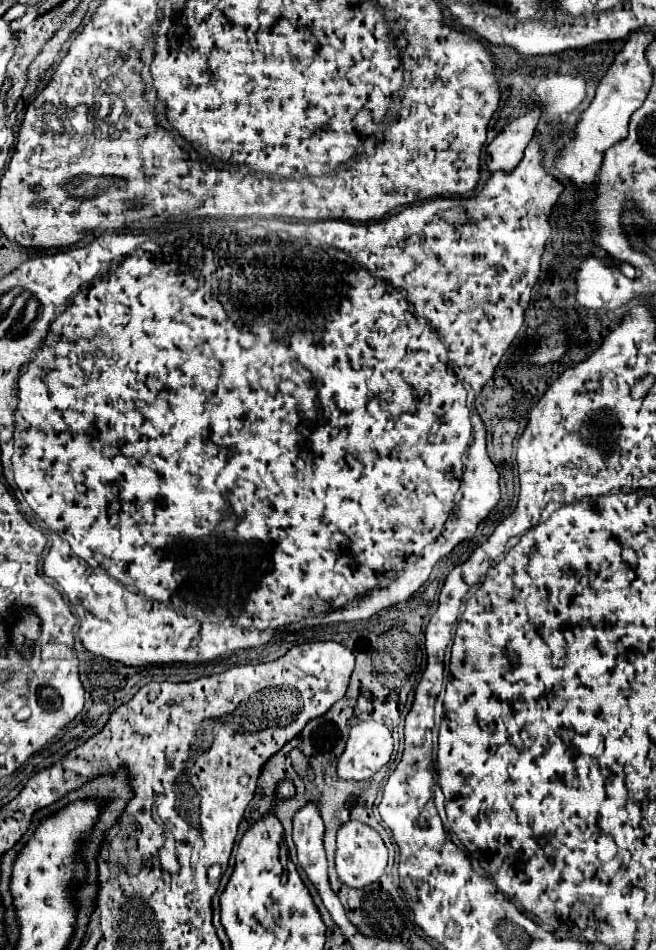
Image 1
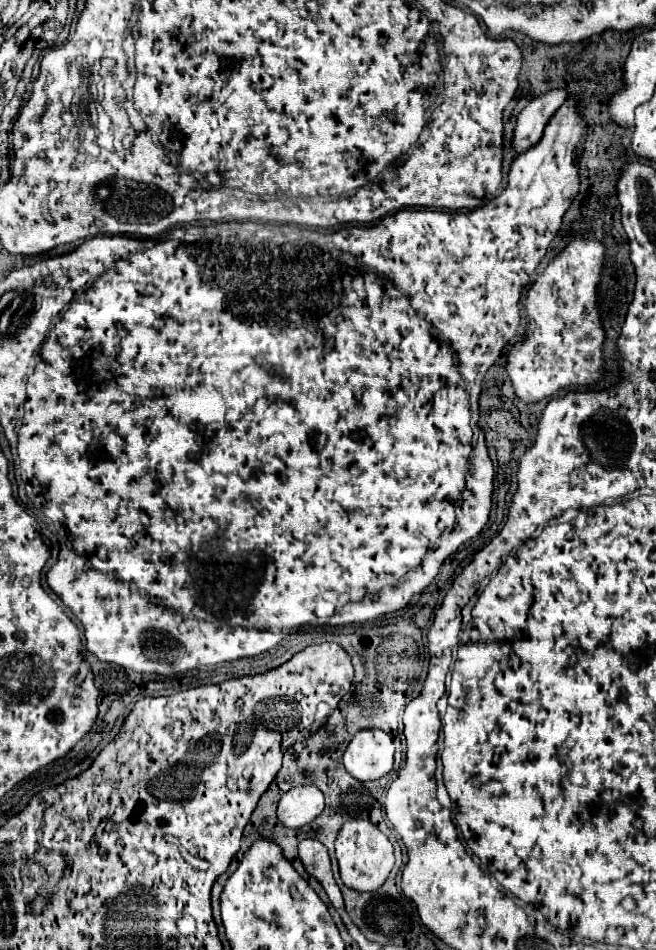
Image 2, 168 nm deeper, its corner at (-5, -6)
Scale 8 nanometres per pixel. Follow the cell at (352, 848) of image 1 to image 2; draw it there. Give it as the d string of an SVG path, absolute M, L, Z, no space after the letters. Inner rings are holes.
M350 820L338 832L336 858L338 858L340 878L348 888L358 890L358 892L374 892L386 882L394 866L394 848L390 840L386 838L386 834L382 834L372 822Z

